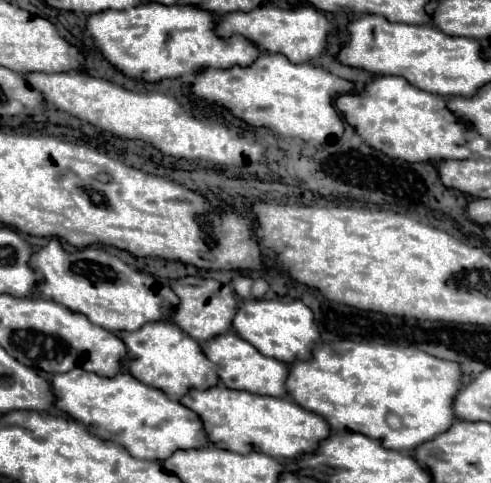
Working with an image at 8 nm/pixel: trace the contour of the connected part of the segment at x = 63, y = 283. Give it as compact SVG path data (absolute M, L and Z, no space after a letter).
M51 239L45 247L31 253L29 267L43 275L43 281L35 285L41 297L85 315L93 325L111 333L137 331L149 321L165 319L171 307L177 305L177 295L169 287L159 285L155 277L137 271L99 247L85 247L69 253L59 239Z

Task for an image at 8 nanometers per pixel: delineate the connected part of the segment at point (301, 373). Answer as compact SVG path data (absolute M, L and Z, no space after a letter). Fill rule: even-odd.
M337 341L315 347L311 359L297 359L297 363L291 363L285 385L295 403L301 403L307 411L321 411L321 415L329 419L329 427L333 427L333 431L363 433L371 439L381 439L385 447L393 447L395 451L411 451L451 427L455 419L451 403L459 391L459 377L461 371L457 363L437 359L415 347ZM389 415L397 415L401 419L401 427L393 429L387 423Z

